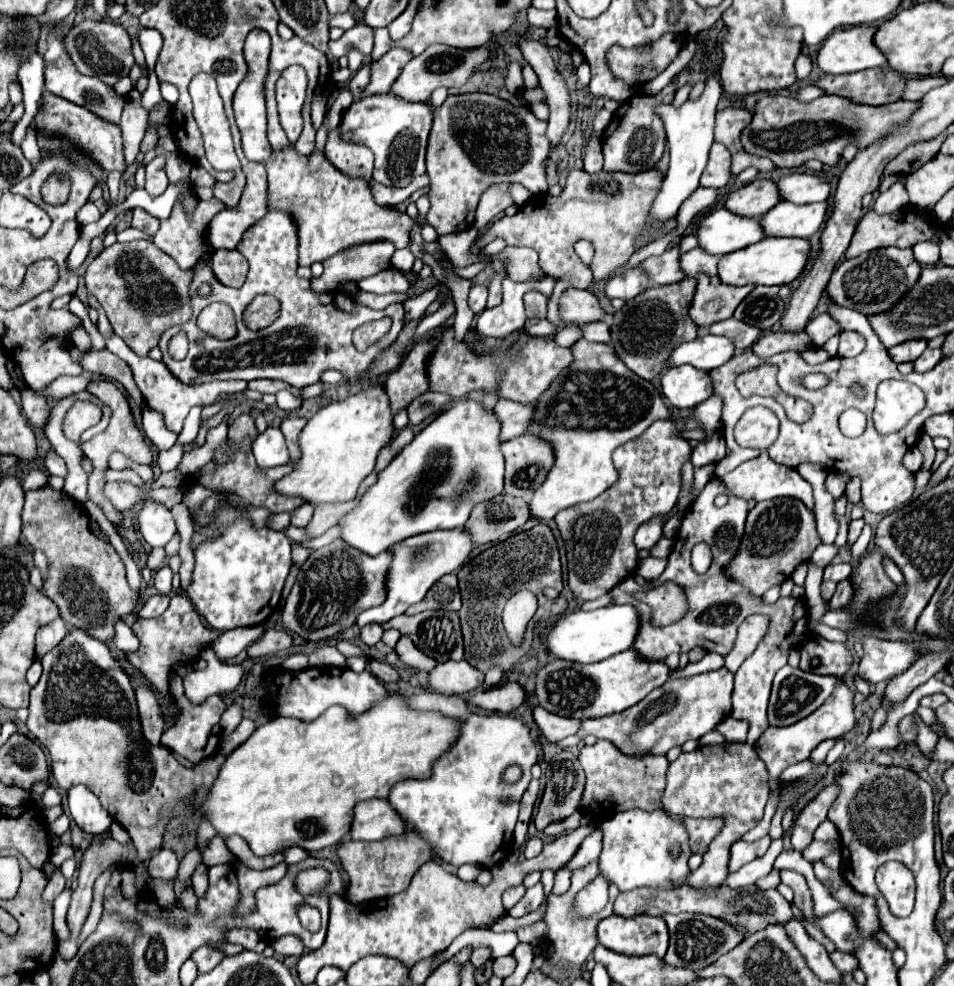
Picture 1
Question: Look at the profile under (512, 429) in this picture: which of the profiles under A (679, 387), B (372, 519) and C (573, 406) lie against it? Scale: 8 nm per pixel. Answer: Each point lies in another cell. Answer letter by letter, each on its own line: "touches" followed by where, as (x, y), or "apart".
A: apart
B: touches (499, 425)
C: touches (531, 418)

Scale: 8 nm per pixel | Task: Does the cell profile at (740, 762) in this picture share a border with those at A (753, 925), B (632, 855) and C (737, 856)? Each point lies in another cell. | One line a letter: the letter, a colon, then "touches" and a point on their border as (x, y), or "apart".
A: touches (696, 888)
B: touches (669, 813)
C: touches (729, 854)

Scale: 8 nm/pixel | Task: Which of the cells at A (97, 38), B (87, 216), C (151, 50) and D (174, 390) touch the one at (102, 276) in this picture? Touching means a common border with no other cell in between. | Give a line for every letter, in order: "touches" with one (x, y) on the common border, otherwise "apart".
A: apart
B: apart
C: apart
D: touches (129, 347)

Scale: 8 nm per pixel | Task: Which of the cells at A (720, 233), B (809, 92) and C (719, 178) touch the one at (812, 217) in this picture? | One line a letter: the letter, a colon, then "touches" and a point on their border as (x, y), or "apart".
A: touches (761, 229)
B: apart
C: apart

